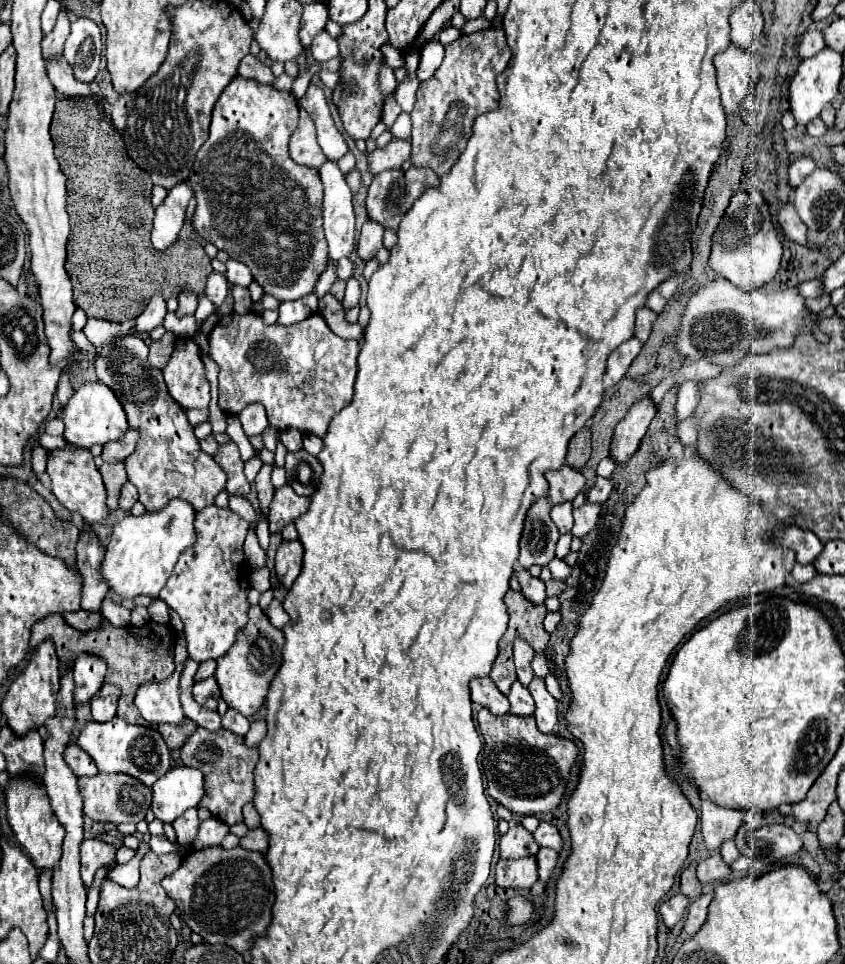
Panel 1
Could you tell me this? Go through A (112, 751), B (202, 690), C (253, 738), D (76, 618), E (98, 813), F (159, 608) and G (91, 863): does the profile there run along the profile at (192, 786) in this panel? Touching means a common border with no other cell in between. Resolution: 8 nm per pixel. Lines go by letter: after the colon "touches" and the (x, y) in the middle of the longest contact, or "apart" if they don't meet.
A: touches (164, 775)
B: apart
C: apart
D: apart
E: touches (152, 797)
F: apart
G: apart

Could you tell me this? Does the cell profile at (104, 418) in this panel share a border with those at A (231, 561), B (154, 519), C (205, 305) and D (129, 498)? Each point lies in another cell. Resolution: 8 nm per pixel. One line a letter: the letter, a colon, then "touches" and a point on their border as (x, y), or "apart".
A: apart
B: apart
C: apart
D: apart

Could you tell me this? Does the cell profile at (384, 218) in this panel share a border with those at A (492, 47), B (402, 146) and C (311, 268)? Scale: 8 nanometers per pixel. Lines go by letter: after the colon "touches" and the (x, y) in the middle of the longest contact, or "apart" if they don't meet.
A: touches (427, 167)
B: touches (387, 169)
C: apart

